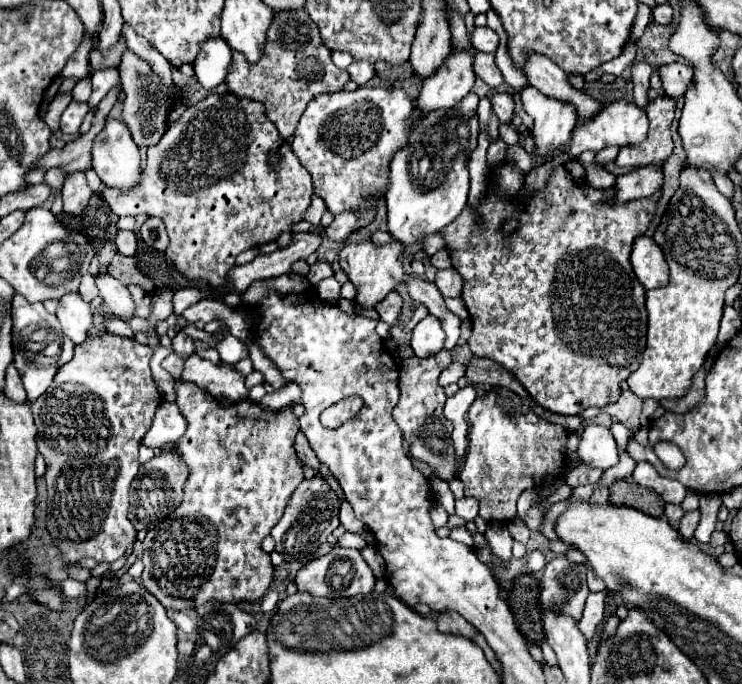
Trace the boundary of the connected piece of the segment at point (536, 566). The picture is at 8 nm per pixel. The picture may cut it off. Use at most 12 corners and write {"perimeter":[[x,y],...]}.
{"perimeter":[[530,551],[526,563],[532,571],[540,571],[546,565],[542,551]]}

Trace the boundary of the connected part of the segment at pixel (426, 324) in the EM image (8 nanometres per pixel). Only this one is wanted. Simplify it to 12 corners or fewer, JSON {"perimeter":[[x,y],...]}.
{"perimeter":[[434,315],[412,329],[416,357],[444,349],[444,331]]}

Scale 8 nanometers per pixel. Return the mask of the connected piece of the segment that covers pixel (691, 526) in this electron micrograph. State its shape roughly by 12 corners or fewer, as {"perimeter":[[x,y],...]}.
{"perimeter":[[700,509],[682,517],[678,531],[684,539],[692,539],[700,521]]}

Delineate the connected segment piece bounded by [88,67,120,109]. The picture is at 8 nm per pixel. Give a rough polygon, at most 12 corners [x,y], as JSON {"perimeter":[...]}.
{"perimeter":[[116,67],[94,71],[92,97],[88,105],[96,107],[106,93],[120,81]]}

